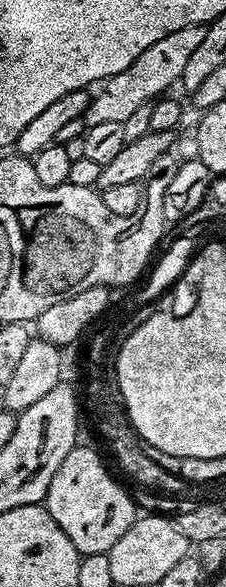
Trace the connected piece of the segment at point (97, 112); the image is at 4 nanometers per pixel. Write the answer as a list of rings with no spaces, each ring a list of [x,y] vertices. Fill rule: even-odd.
[[[194,24],[182,30],[175,30],[160,41],[153,42],[139,58],[134,59],[129,67],[126,67],[120,74],[111,76],[104,83],[103,92],[99,94],[97,92],[92,97],[91,104],[83,119],[84,123],[91,127],[102,122],[124,122],[138,107],[164,95],[167,88],[174,83],[176,85],[182,79],[190,55],[202,43],[207,30],[205,24]]]

